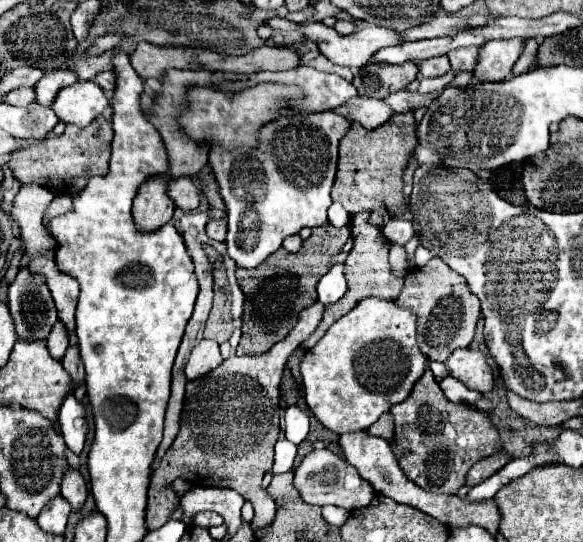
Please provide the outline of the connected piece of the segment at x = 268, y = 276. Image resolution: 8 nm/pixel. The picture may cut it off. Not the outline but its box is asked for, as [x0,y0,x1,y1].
[236,224,350,354]

